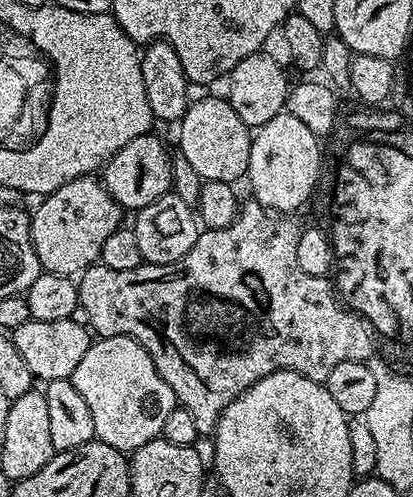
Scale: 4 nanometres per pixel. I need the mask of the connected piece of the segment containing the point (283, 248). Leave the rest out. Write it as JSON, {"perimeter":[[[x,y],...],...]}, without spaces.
{"perimeter":[[[253,198],[248,199],[240,207],[239,216],[229,226],[224,228],[208,228],[200,231],[197,242],[193,242],[193,250],[185,254],[183,260],[178,260],[172,264],[148,264],[146,262],[138,264],[133,270],[109,270],[102,262],[96,262],[82,272],[78,277],[77,287],[79,290],[79,304],[85,306],[89,314],[89,328],[96,337],[105,336],[128,336],[133,338],[153,358],[153,366],[157,366],[157,374],[169,382],[173,390],[176,401],[185,410],[189,410],[189,415],[193,417],[193,426],[201,434],[214,433],[217,422],[229,406],[242,392],[249,386],[261,382],[274,372],[300,372],[302,376],[308,376],[311,380],[320,382],[326,381],[330,371],[335,366],[346,360],[366,360],[367,352],[370,351],[370,337],[367,337],[366,329],[355,320],[345,308],[339,305],[333,285],[328,277],[305,274],[301,266],[297,266],[297,242],[299,241],[300,225],[295,225],[291,221],[292,217],[287,214],[276,214],[270,208],[263,208]]]}

